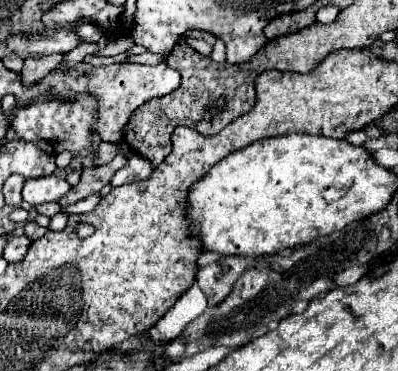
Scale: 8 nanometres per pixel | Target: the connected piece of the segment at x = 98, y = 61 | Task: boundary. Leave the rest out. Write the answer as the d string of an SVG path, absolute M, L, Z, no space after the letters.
M121 53L115 56L109 56L109 57L92 56L92 54L90 54L90 56L86 56L84 58L84 62L90 65L93 65L95 67L100 67L100 66L107 66L110 64L124 62L124 60L126 60L128 56L129 55L126 53Z

